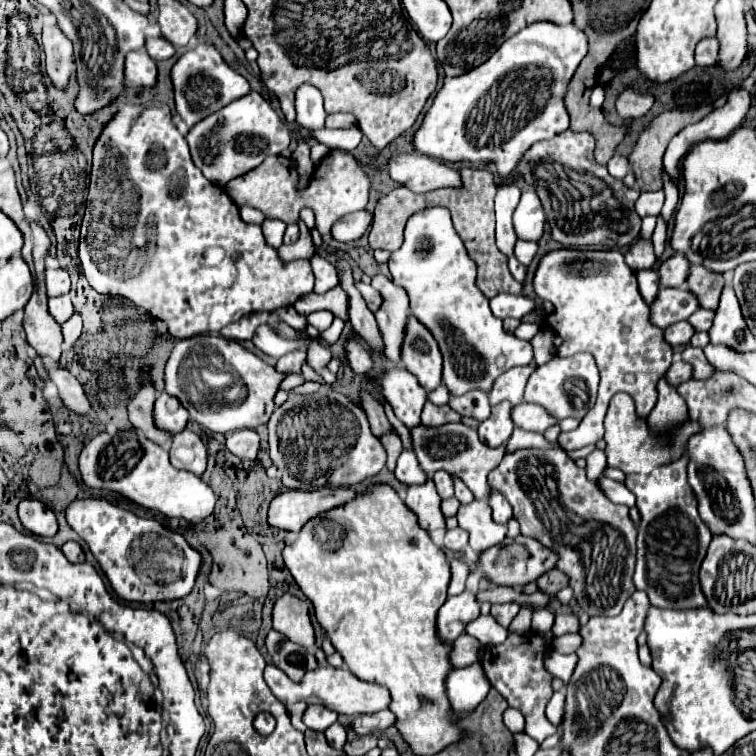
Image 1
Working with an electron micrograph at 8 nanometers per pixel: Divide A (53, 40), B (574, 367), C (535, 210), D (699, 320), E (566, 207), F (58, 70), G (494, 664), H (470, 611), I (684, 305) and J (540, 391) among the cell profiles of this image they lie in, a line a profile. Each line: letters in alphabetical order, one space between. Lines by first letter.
A F
B J
C
D
E
G
H
I

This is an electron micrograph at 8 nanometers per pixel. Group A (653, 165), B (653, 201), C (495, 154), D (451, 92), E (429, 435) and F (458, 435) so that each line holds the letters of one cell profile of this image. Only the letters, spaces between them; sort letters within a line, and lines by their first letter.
A
B
C D
E F

